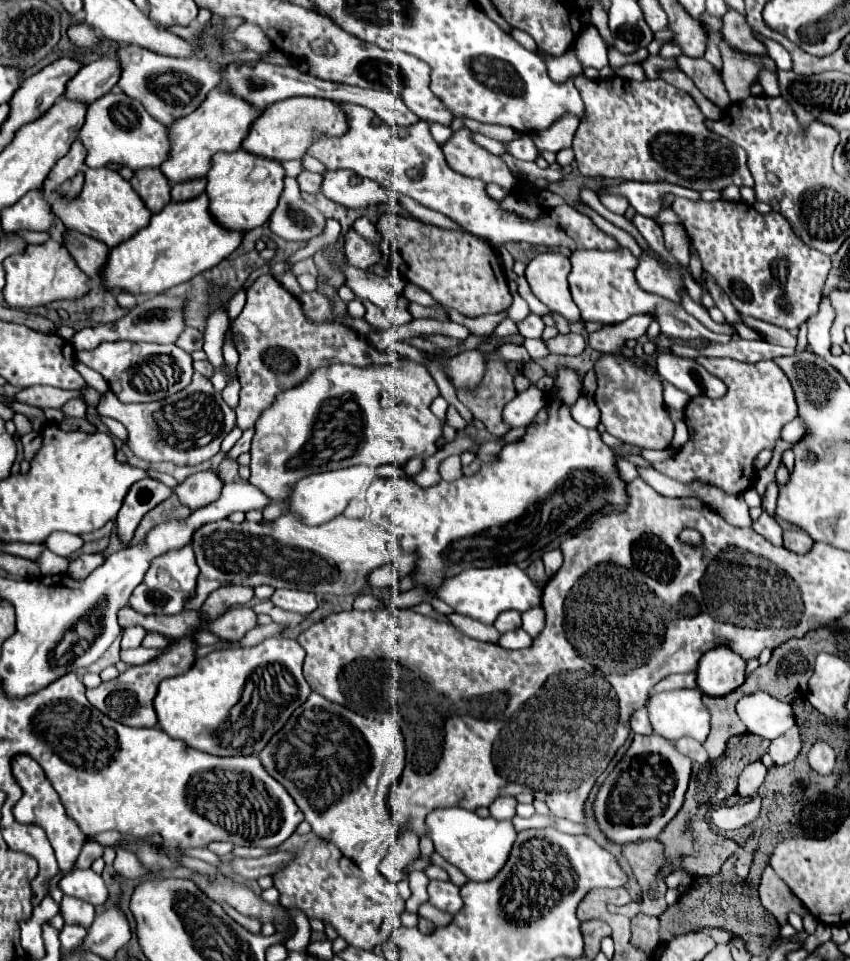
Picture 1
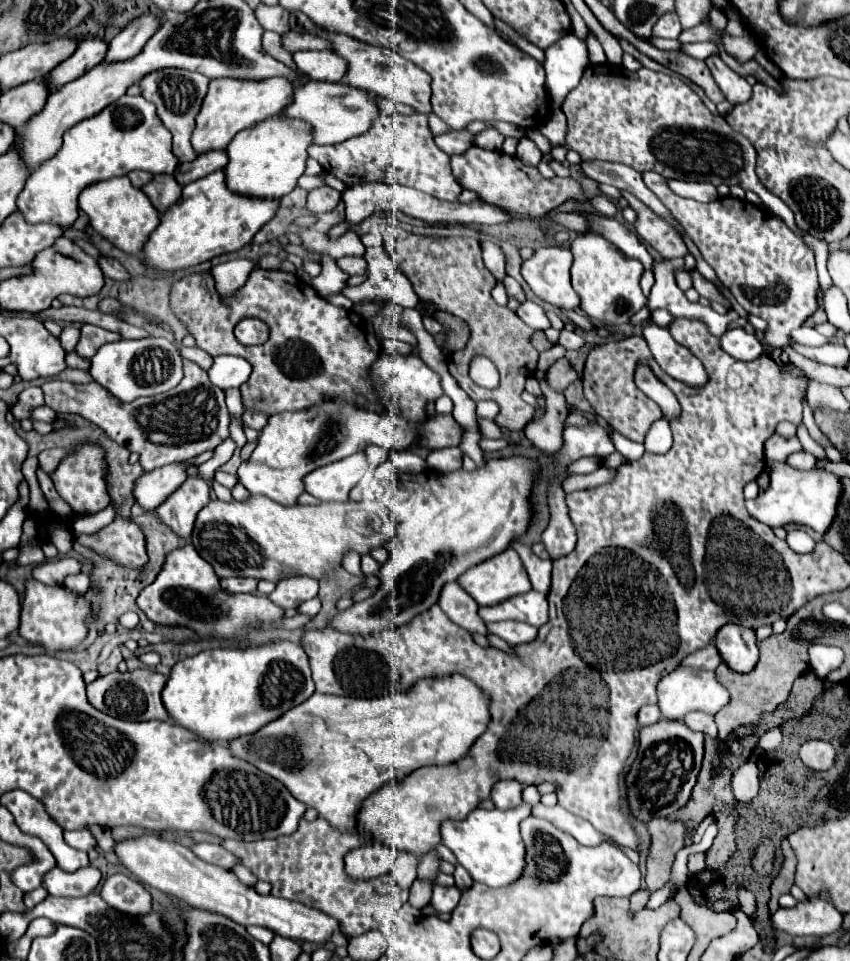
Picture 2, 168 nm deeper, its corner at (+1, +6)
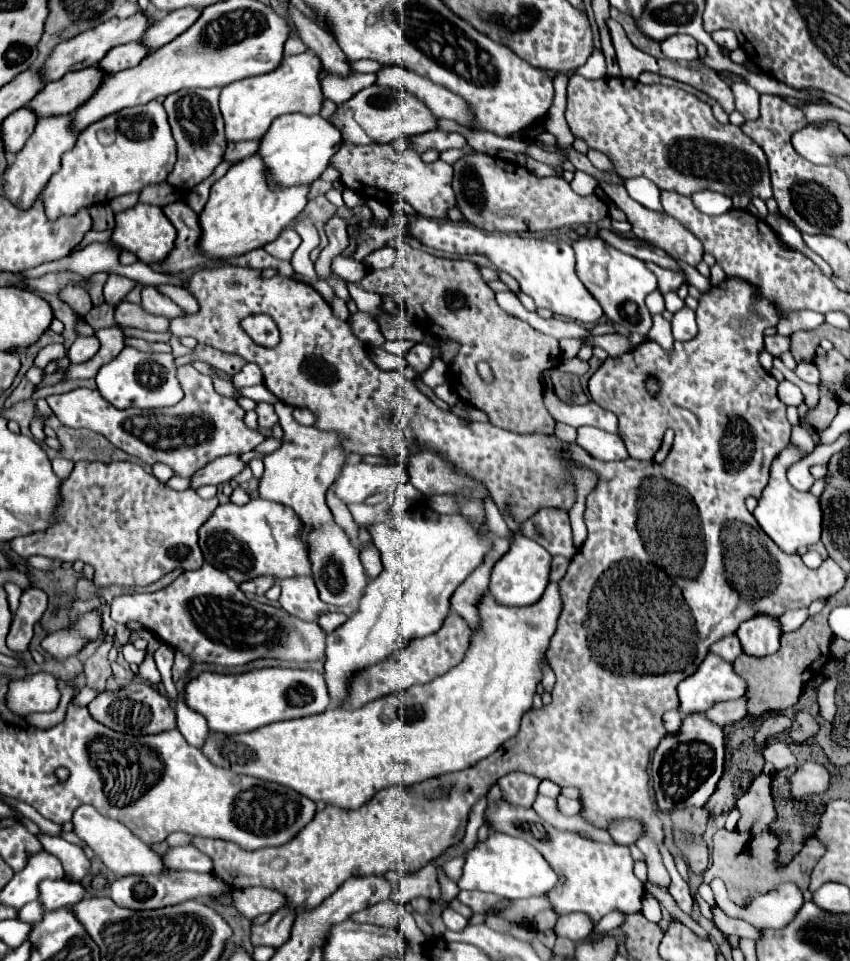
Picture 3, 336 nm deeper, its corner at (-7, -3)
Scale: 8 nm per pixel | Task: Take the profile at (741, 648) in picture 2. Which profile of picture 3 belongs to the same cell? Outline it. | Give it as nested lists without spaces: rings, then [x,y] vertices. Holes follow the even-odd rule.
[[[756,616],[752,620],[746,620],[740,624],[736,636],[740,638],[742,652],[754,658],[770,656],[780,646],[780,628],[778,620],[770,616]]]

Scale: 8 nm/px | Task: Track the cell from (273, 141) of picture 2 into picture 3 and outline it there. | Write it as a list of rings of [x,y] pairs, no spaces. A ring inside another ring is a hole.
[[[286,114],[284,118],[276,118],[276,122],[272,122],[272,126],[268,128],[268,134],[264,134],[264,138],[260,138],[260,146],[258,146],[258,156],[264,162],[264,174],[266,174],[266,182],[268,188],[290,188],[290,186],[310,186],[326,168],[328,162],[332,158],[332,154],[336,154],[336,150],[340,148],[342,138],[340,132],[322,116],[304,116],[304,114]]]

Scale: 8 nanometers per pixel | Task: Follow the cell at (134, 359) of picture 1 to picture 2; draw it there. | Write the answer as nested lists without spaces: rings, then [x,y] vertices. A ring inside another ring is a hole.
[[[148,337],[138,341],[120,339],[102,345],[100,351],[90,359],[88,371],[96,383],[100,383],[120,401],[134,401],[138,397],[158,395],[174,389],[182,379],[182,357],[178,347],[164,337]]]

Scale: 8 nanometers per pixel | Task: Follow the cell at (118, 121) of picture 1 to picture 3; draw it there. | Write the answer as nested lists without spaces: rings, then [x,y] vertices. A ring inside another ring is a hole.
[[[156,100],[124,108],[80,132],[76,146],[62,156],[62,168],[42,190],[48,220],[72,216],[76,210],[112,200],[114,196],[140,192],[146,184],[168,178],[176,162],[176,142],[166,120],[164,106]]]

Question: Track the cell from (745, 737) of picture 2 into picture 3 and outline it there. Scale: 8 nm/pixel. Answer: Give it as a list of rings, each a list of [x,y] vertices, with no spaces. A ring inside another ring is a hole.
[[[742,718],[740,722],[736,722],[734,726],[728,726],[724,730],[724,744],[726,744],[726,758],[724,758],[724,774],[716,786],[716,792],[712,794],[712,798],[708,798],[706,802],[706,810],[712,814],[714,808],[736,808],[736,800],[746,792],[746,788],[750,786],[750,782],[762,772],[764,766],[764,758],[762,758],[762,748],[754,742],[754,732],[758,728],[758,720],[756,718]]]

